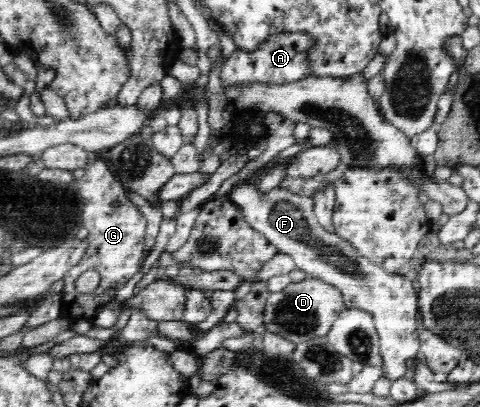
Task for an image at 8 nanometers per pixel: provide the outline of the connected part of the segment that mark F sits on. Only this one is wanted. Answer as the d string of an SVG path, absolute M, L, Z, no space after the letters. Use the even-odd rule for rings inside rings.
M258 179L238 183L226 198L239 207L240 214L250 227L264 235L280 253L292 256L298 269L305 271L308 277L322 279L338 289L346 308L361 309L372 315L380 335L382 375L390 381L410 375L411 364L421 358L420 330L416 328L419 299L412 281L372 265L348 240L336 233L328 233L317 222L312 198L292 193L282 186L262 192L258 190Z

